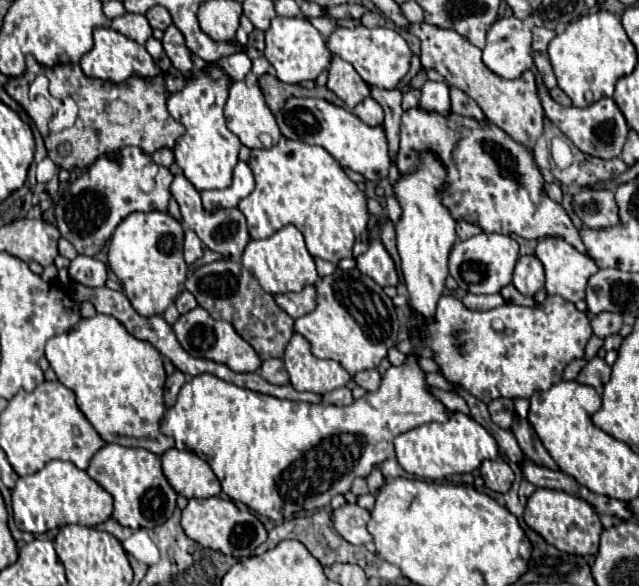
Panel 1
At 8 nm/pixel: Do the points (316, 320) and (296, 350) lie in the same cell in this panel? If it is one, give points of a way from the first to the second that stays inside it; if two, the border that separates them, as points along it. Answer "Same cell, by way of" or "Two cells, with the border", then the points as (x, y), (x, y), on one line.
Two cells, with the border (294, 332), (300, 333), (309, 340), (315, 357), (319, 359), (332, 359), (337, 361), (337, 363), (341, 363), (352, 376)

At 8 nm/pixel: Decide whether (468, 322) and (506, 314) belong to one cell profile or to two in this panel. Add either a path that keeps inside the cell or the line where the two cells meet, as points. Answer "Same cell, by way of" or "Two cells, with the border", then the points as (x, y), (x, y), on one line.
Same cell, by way of (487, 317)

